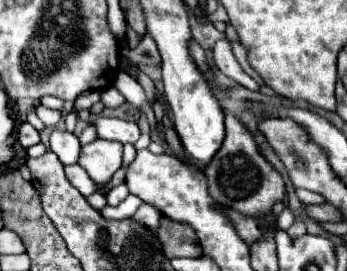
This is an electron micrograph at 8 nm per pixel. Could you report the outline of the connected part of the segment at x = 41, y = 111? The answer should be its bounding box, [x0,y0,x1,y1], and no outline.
[35,105,61,127]

